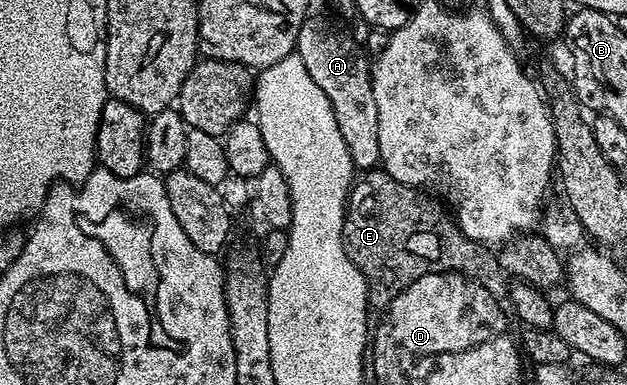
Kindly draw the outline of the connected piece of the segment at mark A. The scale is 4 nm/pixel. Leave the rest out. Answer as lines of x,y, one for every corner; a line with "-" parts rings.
307,17
299,29
295,52
315,85
331,101
339,134
351,153
351,161
358,172
372,171
380,164
379,108
376,107
370,62
360,46
347,35
335,29
327,20

